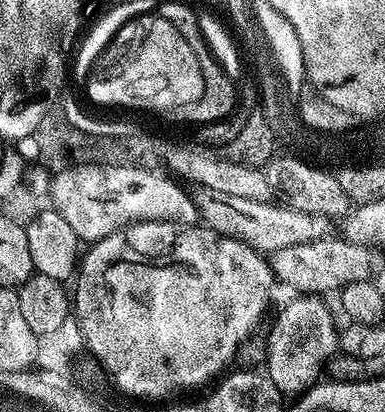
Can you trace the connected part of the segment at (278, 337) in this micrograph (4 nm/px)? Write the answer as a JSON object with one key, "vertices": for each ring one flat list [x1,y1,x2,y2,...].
{"vertices":[[297,295,281,309,269,329,269,346,265,349,264,372,283,395,306,393,318,384,323,366,339,349,339,325,333,322,328,300,317,295]]}

